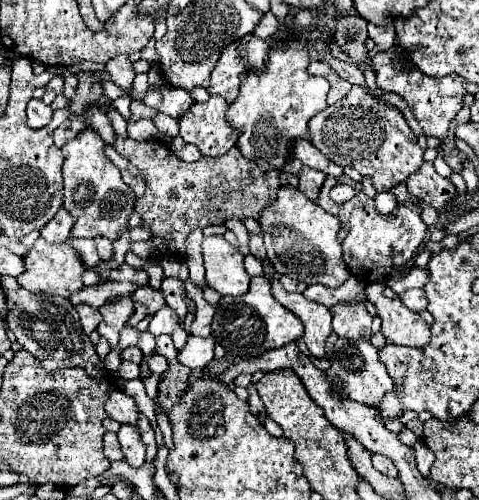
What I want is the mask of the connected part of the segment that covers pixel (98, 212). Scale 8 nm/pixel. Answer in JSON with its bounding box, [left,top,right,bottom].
[61,128,135,240]

